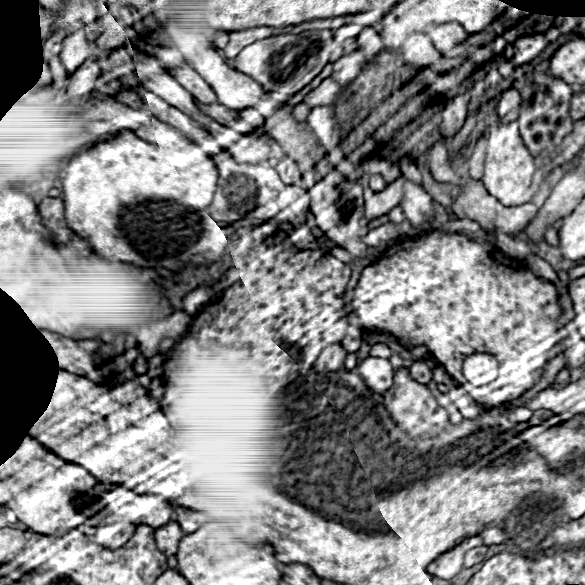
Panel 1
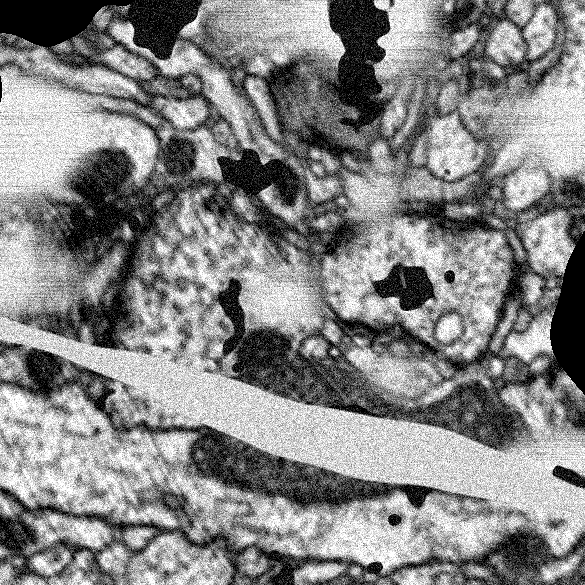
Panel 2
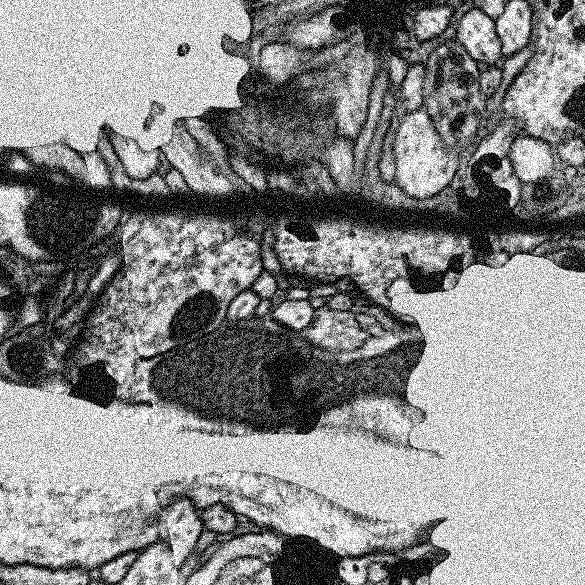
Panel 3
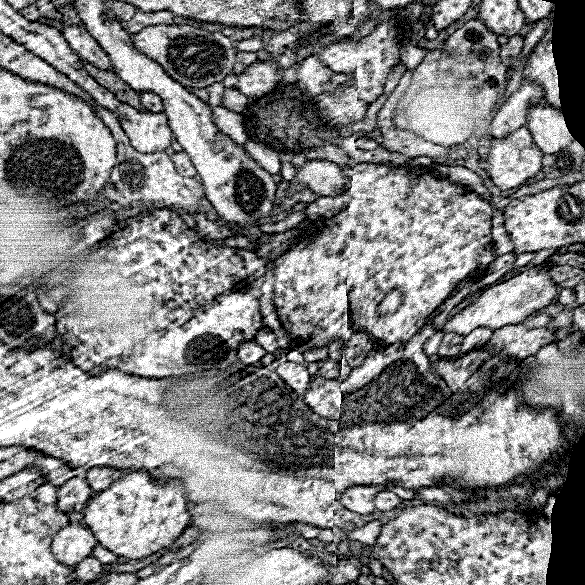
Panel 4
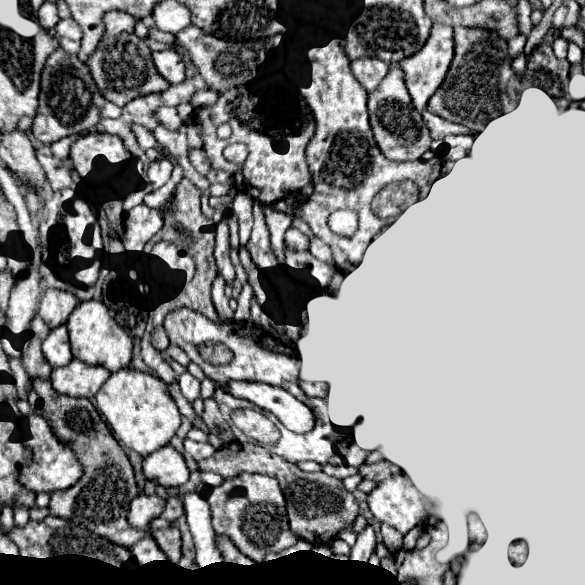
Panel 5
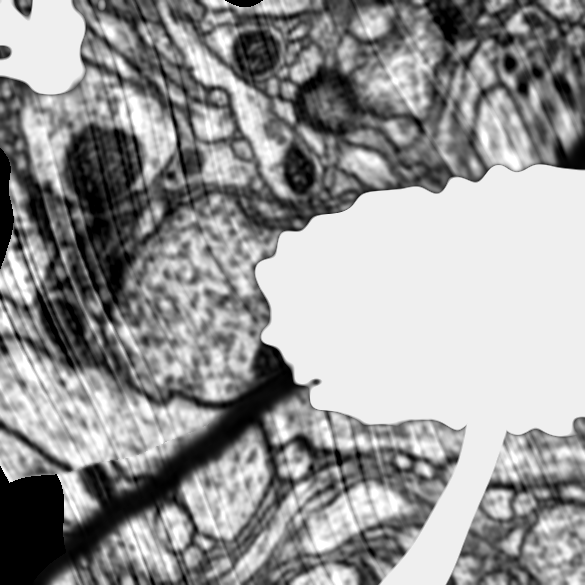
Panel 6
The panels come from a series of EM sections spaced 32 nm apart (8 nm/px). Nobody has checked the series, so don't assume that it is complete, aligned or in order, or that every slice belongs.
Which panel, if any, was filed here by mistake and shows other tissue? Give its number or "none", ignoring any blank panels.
5

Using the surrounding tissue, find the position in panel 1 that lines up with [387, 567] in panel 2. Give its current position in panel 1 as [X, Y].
[424, 559]

